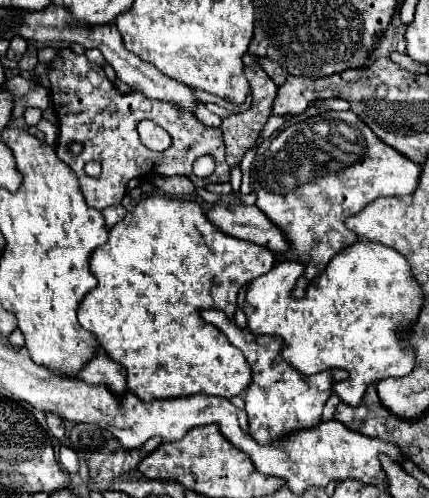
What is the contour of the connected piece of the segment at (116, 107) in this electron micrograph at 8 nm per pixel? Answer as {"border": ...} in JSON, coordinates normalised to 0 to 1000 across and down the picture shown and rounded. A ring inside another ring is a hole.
{"border":[[[161,94],[142,98],[138,114],[114,131],[114,179],[119,211],[138,239],[138,291],[128,295],[128,307],[179,347],[193,396],[217,420],[235,424],[254,412],[277,412],[296,384],[296,367],[324,351],[436,351],[464,376],[534,363],[534,331],[524,323],[524,291],[510,255],[483,255],[450,227],[422,227],[413,211],[394,211],[389,203],[357,203],[319,183],[282,191],[249,159],[240,135],[212,127],[198,110],[170,106]],[[329,239],[352,239],[385,255],[385,263],[403,275],[399,295],[375,307],[343,299],[319,271],[319,247]],[[166,283],[193,287],[193,303],[184,311],[161,303]],[[478,307],[501,315],[506,339],[501,351],[469,359],[450,351],[445,335],[450,323]],[[203,323],[235,327],[240,343],[226,359],[198,351],[193,331]]]}

